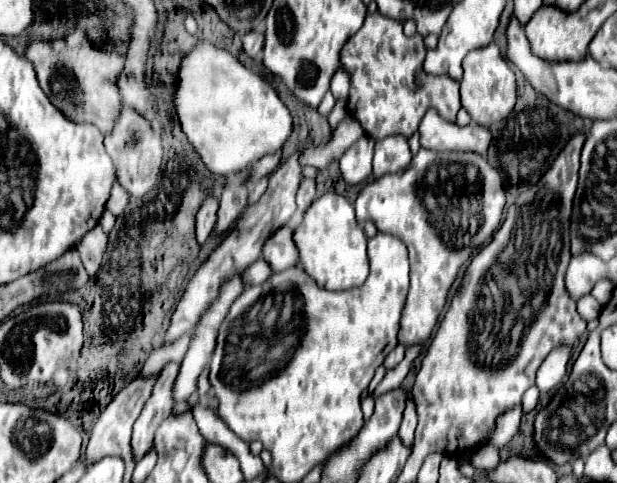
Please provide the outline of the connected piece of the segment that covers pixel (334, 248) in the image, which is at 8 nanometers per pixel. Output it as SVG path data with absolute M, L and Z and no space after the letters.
M324 193L304 211L302 221L294 229L294 245L298 249L300 267L322 287L344 291L362 285L368 277L366 235L354 217L354 207L338 193Z

